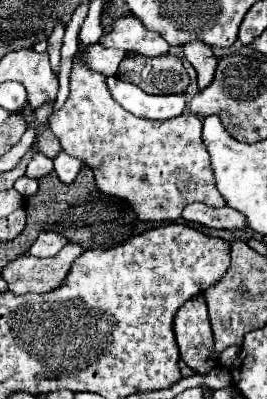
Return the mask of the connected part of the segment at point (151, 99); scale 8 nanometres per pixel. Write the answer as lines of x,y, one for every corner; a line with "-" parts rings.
115,76
107,78
107,86
113,94
113,98
131,114
137,118
149,118
149,120
167,120
175,118
185,108
185,96
173,94
173,96
151,96
145,94
139,86
123,82

